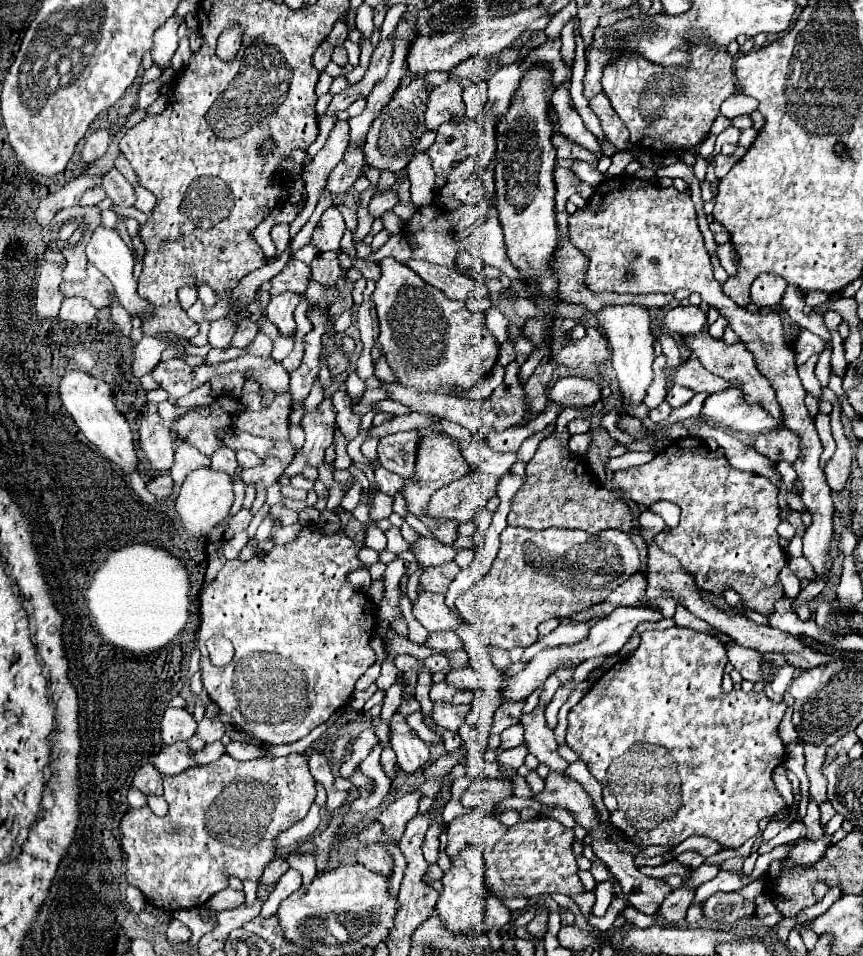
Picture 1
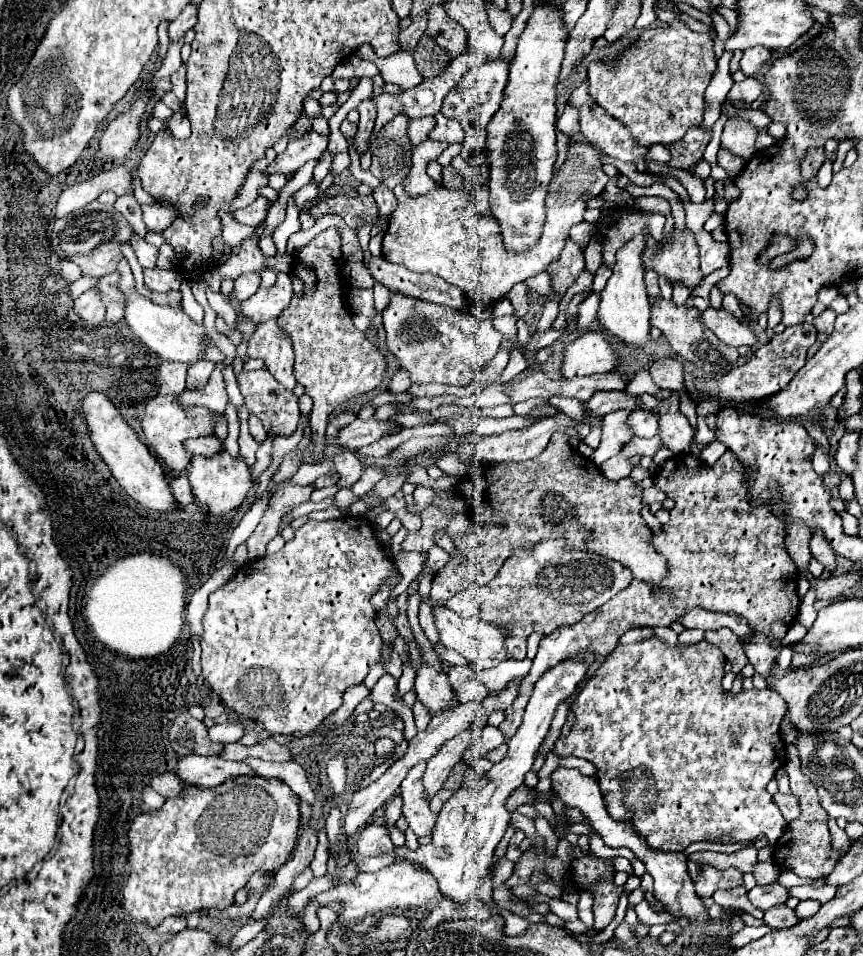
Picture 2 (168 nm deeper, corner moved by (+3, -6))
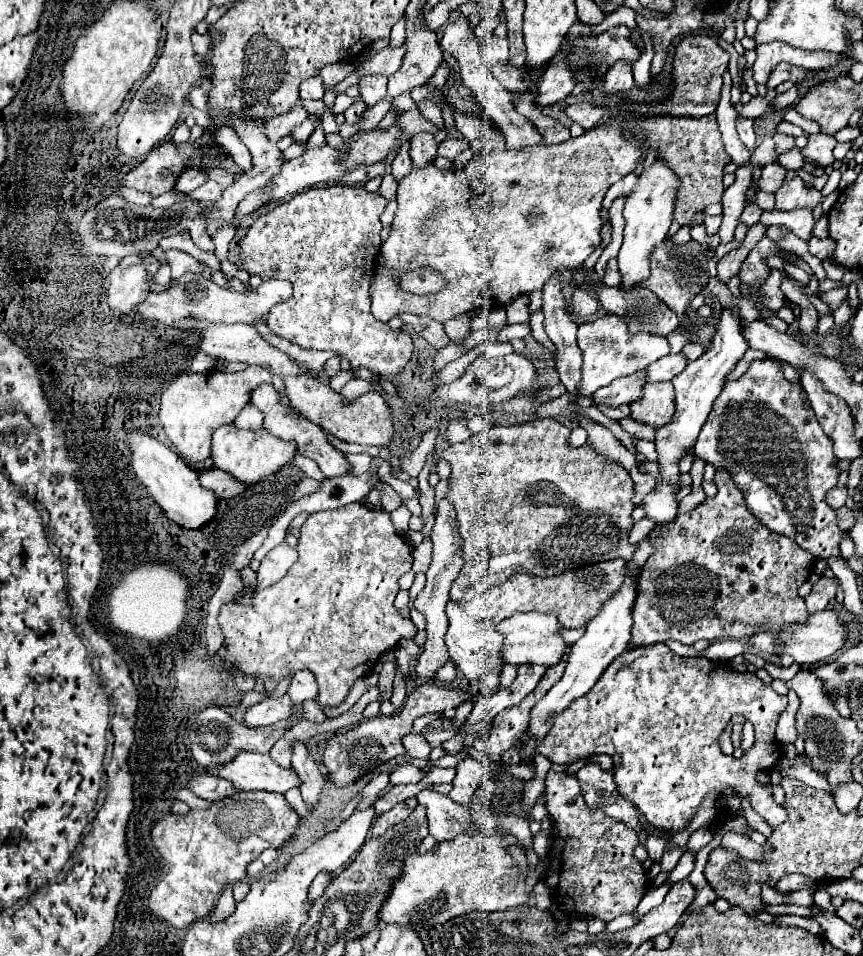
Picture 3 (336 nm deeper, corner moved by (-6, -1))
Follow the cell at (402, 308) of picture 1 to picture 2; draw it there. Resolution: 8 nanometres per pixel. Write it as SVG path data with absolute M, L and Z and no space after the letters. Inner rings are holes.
M401 294L391 296L389 308L383 312L387 330L387 348L395 354L401 368L411 374L415 384L451 384L467 386L475 380L479 366L489 362L503 340L491 320L481 320L473 314L457 312L449 306L407 298Z

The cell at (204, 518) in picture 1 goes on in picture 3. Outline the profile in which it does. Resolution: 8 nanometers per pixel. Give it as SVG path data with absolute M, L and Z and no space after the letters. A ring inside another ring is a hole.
M222 425L212 435L212 461L214 467L230 473L236 481L242 481L246 485L260 483L268 475L276 473L284 463L288 463L294 455L296 447L288 441L282 441L278 437L272 437L266 429L258 431L242 431L234 425Z

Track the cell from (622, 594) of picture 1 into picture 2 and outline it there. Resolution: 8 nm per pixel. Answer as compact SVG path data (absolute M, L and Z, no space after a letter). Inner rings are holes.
M725 452L715 466L703 464L693 454L675 454L671 460L667 460L655 478L655 486L671 500L675 500L675 508L671 510L671 520L661 526L661 534L653 534L651 542L659 554L665 554L667 558L667 578L659 584L659 594L653 591L653 586L645 581L633 579L629 586L615 594L607 604L603 604L593 614L587 614L583 622L577 622L567 628L559 628L553 634L547 634L539 642L537 656L533 660L529 676L521 682L519 694L515 702L505 710L505 720L499 724L499 730L503 732L505 740L509 740L523 718L523 708L527 706L527 700L531 696L531 690L535 682L547 672L549 668L557 666L563 660L569 660L571 656L583 654L587 650L595 652L599 658L609 656L615 648L619 638L635 628L635 626L671 626L681 618L683 612L691 612L693 608L703 608L711 612L735 612L743 618L747 618L753 632L765 634L769 640L783 640L789 626L797 618L799 612L799 596L797 596L797 580L799 572L791 556L785 548L785 522L773 516L767 506L753 508L747 498L747 484L743 476L743 466L737 458L733 458L731 452Z

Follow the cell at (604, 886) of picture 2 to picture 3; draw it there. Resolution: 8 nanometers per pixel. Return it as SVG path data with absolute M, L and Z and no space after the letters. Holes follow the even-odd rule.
M548 771L544 801L554 819L552 867L546 877L548 887L558 903L566 905L568 913L592 915L602 921L612 921L618 915L634 913L646 891L646 871L634 857L638 845L636 831L620 821L612 821L604 813L586 807L578 781L568 773Z

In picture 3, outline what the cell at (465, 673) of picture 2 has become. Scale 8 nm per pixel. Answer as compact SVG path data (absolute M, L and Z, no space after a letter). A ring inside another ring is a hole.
M450 601L446 605L446 615L448 615L448 621L450 621L448 631L446 631L446 645L448 645L448 653L450 653L456 669L470 683L478 683L484 675L488 675L492 671L500 671L502 669L502 663L500 663L502 637L500 637L500 633L496 633L494 623L472 619L454 601Z

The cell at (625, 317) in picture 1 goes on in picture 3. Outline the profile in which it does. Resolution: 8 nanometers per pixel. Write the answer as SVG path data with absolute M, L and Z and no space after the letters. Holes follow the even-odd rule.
M654 161L650 169L640 173L638 185L634 191L626 197L626 207L624 207L624 243L618 253L618 267L622 275L622 291L630 291L640 285L640 281L650 277L650 261L656 251L656 247L668 237L668 229L672 223L672 213L674 213L674 199L676 199L676 183L678 177L666 167L660 165L660 161Z

